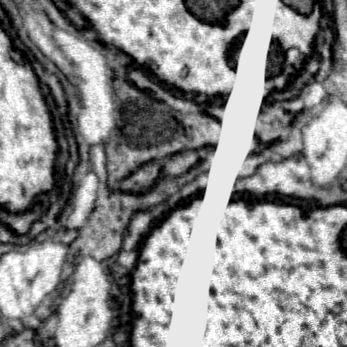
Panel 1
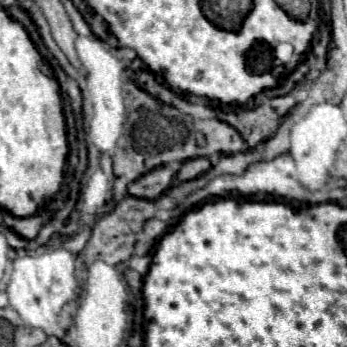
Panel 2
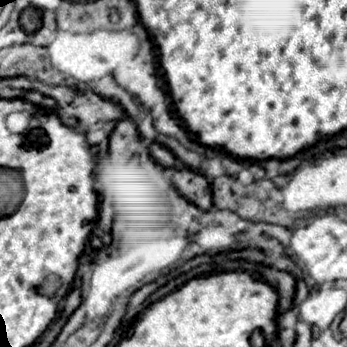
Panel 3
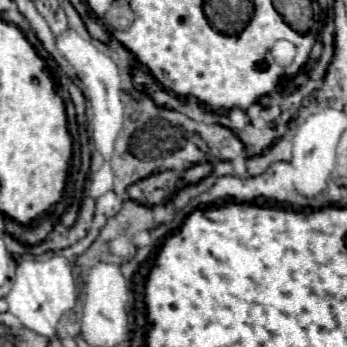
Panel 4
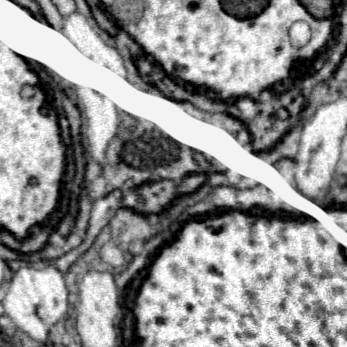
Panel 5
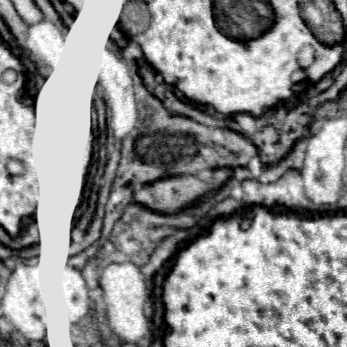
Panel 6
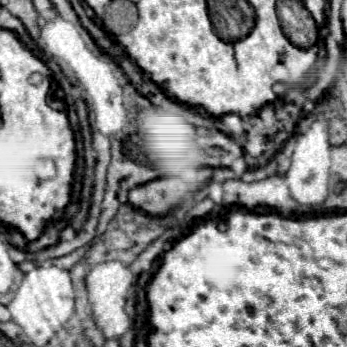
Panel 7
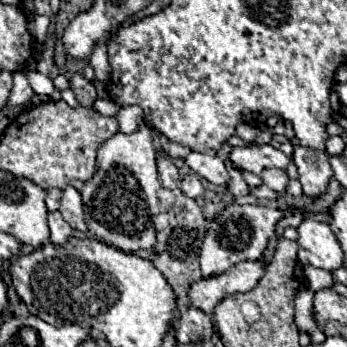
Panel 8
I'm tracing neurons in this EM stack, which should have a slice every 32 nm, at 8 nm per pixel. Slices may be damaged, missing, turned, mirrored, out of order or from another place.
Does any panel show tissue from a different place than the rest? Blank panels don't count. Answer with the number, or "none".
8

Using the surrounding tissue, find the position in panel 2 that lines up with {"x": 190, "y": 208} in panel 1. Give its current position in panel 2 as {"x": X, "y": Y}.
{"x": 201, "y": 211}

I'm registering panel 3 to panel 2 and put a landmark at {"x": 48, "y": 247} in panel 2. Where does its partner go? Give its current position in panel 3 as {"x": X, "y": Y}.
{"x": 291, "y": 259}

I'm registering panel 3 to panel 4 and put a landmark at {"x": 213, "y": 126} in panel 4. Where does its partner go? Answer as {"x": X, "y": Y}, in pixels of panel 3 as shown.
{"x": 114, "y": 156}

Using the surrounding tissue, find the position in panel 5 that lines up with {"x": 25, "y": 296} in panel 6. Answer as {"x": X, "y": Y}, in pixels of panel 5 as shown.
{"x": 29, "y": 299}

